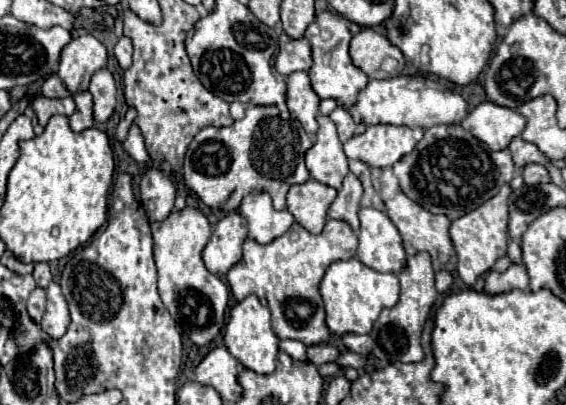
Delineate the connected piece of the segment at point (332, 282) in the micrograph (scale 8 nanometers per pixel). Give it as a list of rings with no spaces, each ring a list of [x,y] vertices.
[[[353,257],[349,261],[337,261],[327,269],[321,281],[321,297],[325,303],[327,327],[331,333],[371,333],[379,313],[399,301],[399,279],[395,273],[379,273]]]

